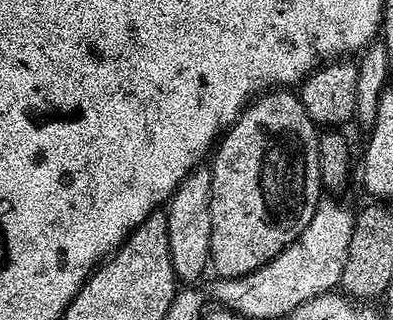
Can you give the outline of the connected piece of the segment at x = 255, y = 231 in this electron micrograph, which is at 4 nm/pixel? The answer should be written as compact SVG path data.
M271 89L266 93L248 103L247 108L236 117L235 124L227 128L218 140L214 148L215 160L209 163L213 177L213 193L211 194L211 212L213 213L213 229L211 230L211 261L210 266L215 267L215 275L219 277L234 277L237 275L248 275L265 265L270 259L275 259L277 253L281 253L293 240L313 221L313 213L317 209L321 198L321 188L324 186L321 181L321 169L319 168L319 136L320 128L305 113L305 105L300 101L298 94L291 89Z

